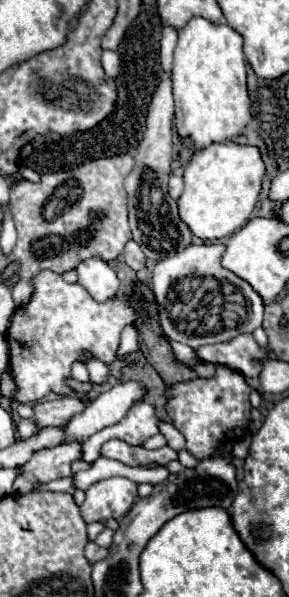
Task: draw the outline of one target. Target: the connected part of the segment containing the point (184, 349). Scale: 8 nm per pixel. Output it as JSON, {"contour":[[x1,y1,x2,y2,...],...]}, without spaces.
{"contour":[[168,340,168,342,170,342,170,346,172,346,172,350,174,350,174,356,176,356,178,360,188,362,188,364,192,364,194,368,198,366,198,364,196,364,196,358,194,358,194,350,192,350,190,346,184,346,184,344,172,342,172,340]]}

